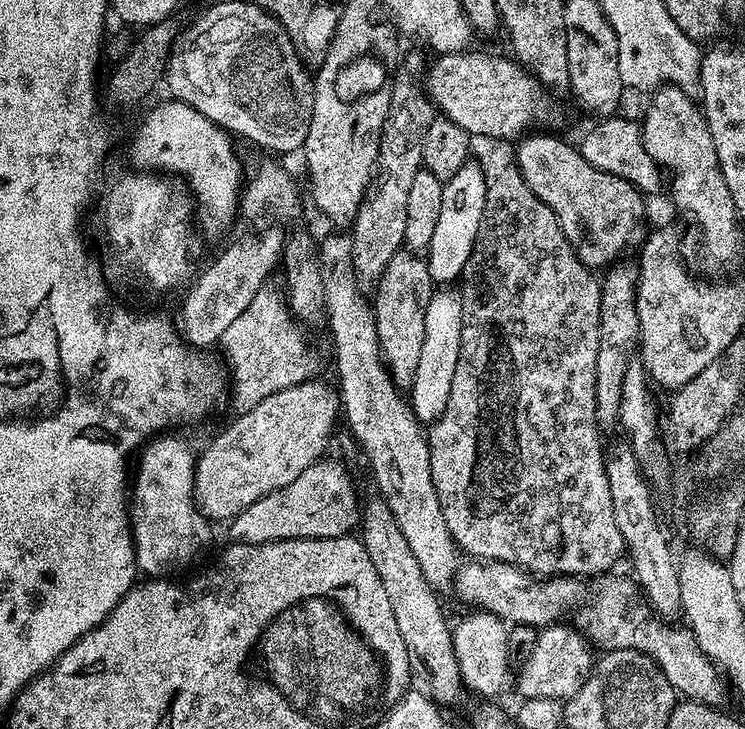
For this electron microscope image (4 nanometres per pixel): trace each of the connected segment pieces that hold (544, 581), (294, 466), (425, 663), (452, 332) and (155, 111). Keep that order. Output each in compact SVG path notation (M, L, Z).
M497 560L468 563L472 564L461 563L457 567L454 581L454 592L466 603L472 604L468 606L492 612L509 626L531 624L537 630L563 621L568 618L564 616L580 608L579 631L595 647L597 644L600 650L638 650L660 667L670 686L675 688L681 697L713 706L721 703L719 700L724 696L724 688L726 692L726 684L716 665L705 658L687 627L671 628L668 625L671 623L657 619L653 609L646 603L641 589L631 579L604 580L601 584L594 585L588 596L588 588L584 585L587 583L574 576L537 578L523 568Z
M313 378L310 380L307 380L306 382L302 382L298 386L290 386L286 390L278 390L278 394L270 394L270 398L262 398L262 402L258 402L258 406L254 406L250 410L246 410L245 412L239 413L235 418L236 421L233 422L232 425L229 426L228 429L225 430L225 432L220 432L217 434L216 437L213 438L212 441L208 444L208 449L205 450L204 453L199 453L197 462L196 462L196 505L200 508L201 512L204 513L205 516L208 517L209 521L217 522L216 520L224 520L223 522L231 521L233 516L238 515L240 512L244 512L246 510L246 506L250 506L254 502L258 502L258 498L262 498L266 494L270 494L274 490L282 490L282 486L290 486L290 482L294 482L294 478L298 478L298 474L302 474L302 470L306 470L309 468L312 464L316 463L317 460L321 459L325 455L324 447L328 444L328 439L332 436L332 431L336 428L336 416L338 420L338 413L341 411L342 405L338 399L337 393L335 391L332 392L330 389L327 388L326 385L323 384L322 381L320 381L320 378Z
M369 488L369 492L362 496L362 539L374 570L378 570L378 578L382 578L382 590L386 590L386 598L390 598L390 610L394 610L394 622L398 622L398 634L402 634L406 646L411 675L424 683L423 691L437 705L452 704L460 695L465 695L466 689L454 654L450 620L448 624L440 598L426 582L422 566L418 566L418 558L414 558L414 550L410 550L384 496L379 488Z
M444 286L433 291L426 306L422 355L418 357L418 370L414 370L414 382L410 389L412 413L424 426L431 425L442 414L442 410L446 410L446 402L450 398L450 382L454 382L454 370L462 346L462 302L459 291L452 290Z
M175 98L167 99L150 109L144 124L137 126L132 158L139 169L171 174L183 181L198 205L199 227L201 224L208 232L220 232L238 216L238 201L246 179L245 169L240 169L240 160L232 145L233 137L188 104Z

